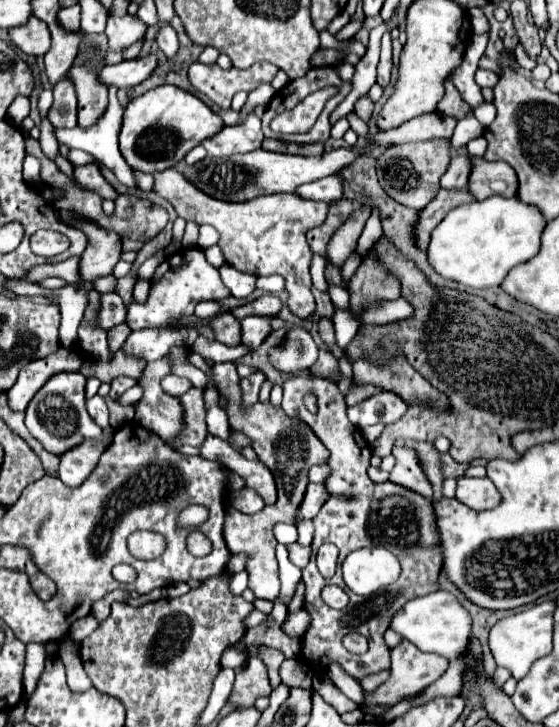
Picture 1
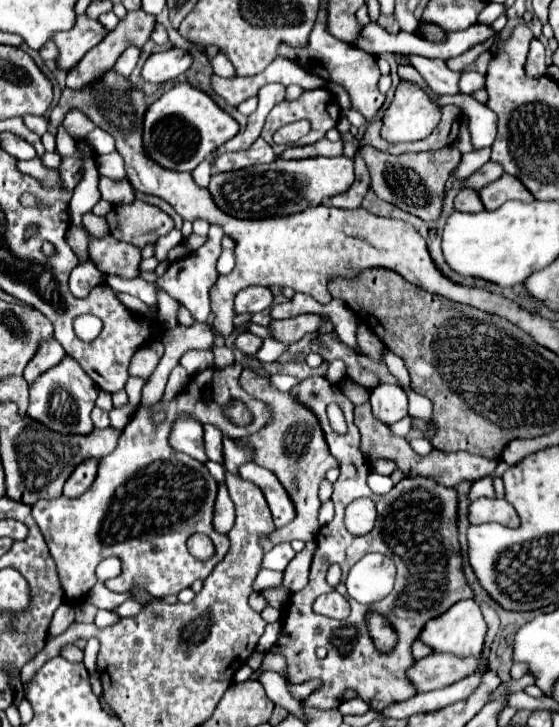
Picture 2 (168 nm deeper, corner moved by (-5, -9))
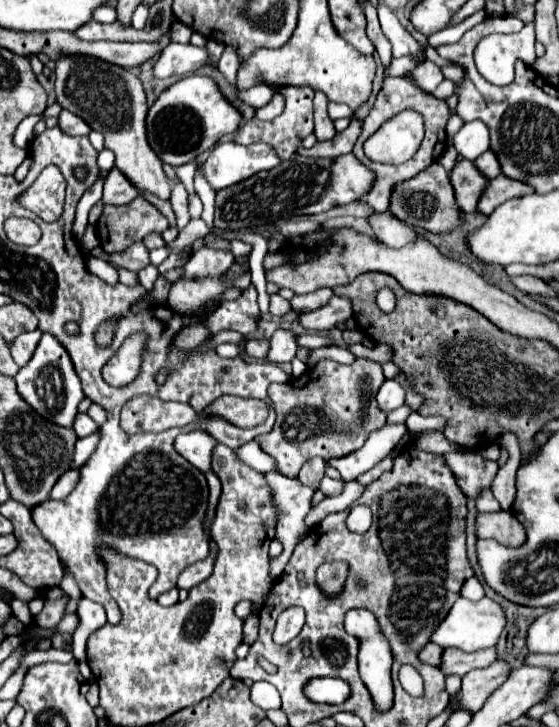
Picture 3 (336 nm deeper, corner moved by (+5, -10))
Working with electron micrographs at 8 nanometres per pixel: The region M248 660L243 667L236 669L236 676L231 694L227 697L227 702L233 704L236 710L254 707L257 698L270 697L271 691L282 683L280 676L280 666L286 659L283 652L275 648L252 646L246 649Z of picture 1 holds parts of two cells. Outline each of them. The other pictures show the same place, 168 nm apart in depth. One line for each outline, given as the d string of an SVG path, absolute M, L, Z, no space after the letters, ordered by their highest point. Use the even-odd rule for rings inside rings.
M257 646L247 648L248 660L243 667L235 670L233 689L226 701L233 704L236 710L254 707L257 698L271 695L267 667L260 660L258 649Z
M259 647L258 655L263 664L265 664L265 667L267 667L271 688L277 688L282 683L282 678L280 676L280 666L281 663L286 660L283 652L280 652L275 648Z

